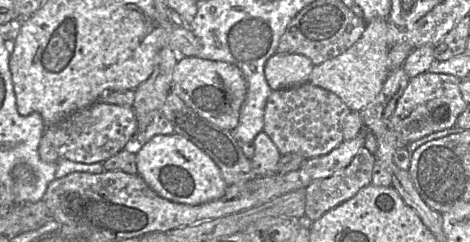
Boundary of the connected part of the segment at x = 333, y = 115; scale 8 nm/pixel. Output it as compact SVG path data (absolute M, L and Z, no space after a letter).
M306 82L281 90L272 90L264 110L263 131L281 155L296 153L306 160L326 155L345 139L343 128L351 110L334 93Z

